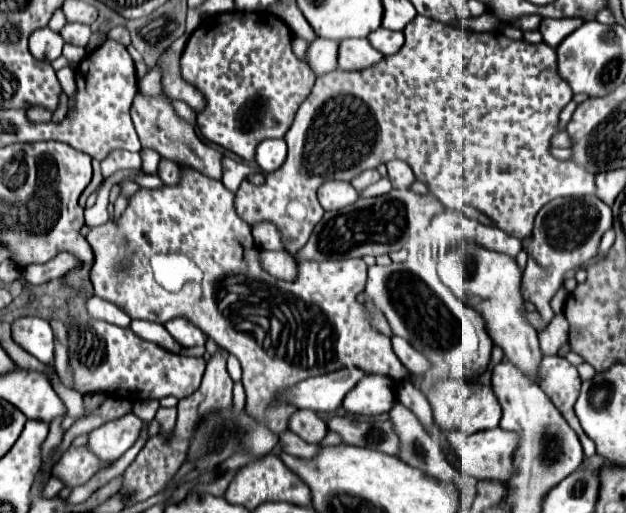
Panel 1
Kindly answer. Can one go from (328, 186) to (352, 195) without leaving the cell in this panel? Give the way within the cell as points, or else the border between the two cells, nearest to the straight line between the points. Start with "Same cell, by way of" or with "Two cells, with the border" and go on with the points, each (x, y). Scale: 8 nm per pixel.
Same cell, by way of (340, 195)

